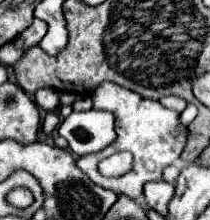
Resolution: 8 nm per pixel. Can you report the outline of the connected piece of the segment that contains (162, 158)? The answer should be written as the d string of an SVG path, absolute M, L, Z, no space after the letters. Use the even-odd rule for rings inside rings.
M104 82L100 84L100 88L96 88L94 94L92 94L92 100L94 100L94 110L110 110L116 118L116 140L106 146L104 150L96 152L96 154L86 154L86 156L80 156L76 160L76 166L98 186L102 188L108 188L112 192L122 192L130 198L140 198L142 196L142 186L150 180L162 180L162 170L170 164L174 164L184 146L186 146L186 138L188 138L188 128L182 126L178 122L178 112L174 110L168 110L164 108L158 100L148 100L148 98L142 98L140 94L132 92L132 90L126 90L126 88L120 88L112 82ZM122 150L128 150L134 154L134 166L128 174L124 174L122 178L104 178L100 172L98 172L98 162L108 158L110 154L116 154L116 152L122 152Z

